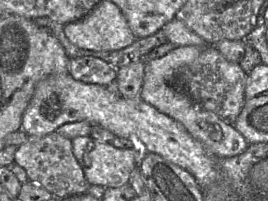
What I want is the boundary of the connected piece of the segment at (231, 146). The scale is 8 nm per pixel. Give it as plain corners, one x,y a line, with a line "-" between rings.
194,45
179,46
161,58
145,60
145,75
140,97
160,112
183,124
211,155
217,158
237,156
248,148
250,143
246,138
231,123
205,109
176,84
180,68
196,60
203,50
203,47

